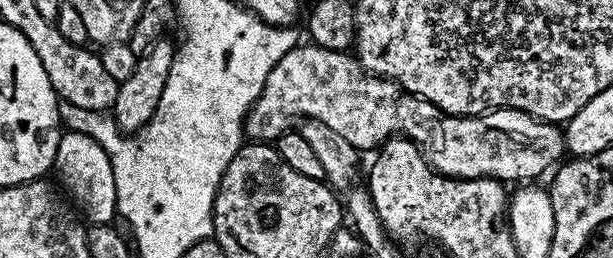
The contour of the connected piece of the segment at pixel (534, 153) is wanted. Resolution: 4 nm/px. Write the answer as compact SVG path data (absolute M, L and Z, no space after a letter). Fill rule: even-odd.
M311 42L303 44L288 49L278 66L270 70L266 86L262 86L262 94L258 94L251 101L248 115L244 117L244 134L249 141L275 142L301 118L317 120L325 126L330 126L330 130L342 134L342 138L346 138L346 142L350 142L350 146L357 150L376 150L393 138L410 140L420 149L421 156L435 172L452 176L455 180L532 182L535 181L532 180L535 176L542 175L548 167L551 169L561 159L560 155L565 155L563 131L557 125L547 124L544 120L526 114L520 108L494 108L481 116L451 116L430 101L415 96L413 92L407 92L402 85L384 76L373 76L365 72L359 60L347 51L326 50Z

